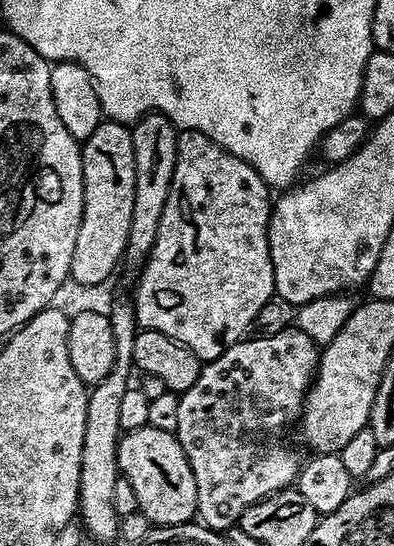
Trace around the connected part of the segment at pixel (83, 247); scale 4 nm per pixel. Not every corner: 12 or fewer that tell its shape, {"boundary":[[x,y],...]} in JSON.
{"boundary":[[102,120],[81,145],[83,219],[70,278],[122,264],[135,207],[133,131]]}

